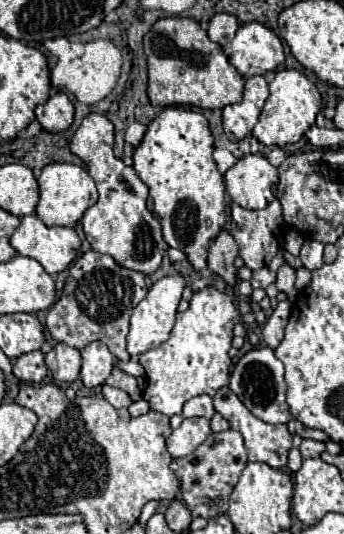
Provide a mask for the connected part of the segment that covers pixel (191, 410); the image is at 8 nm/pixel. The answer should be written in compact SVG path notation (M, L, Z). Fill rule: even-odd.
M207 394L195 396L191 400L187 400L187 404L183 406L183 418L195 418L195 416L205 416L211 418L215 414L213 410L213 400Z

